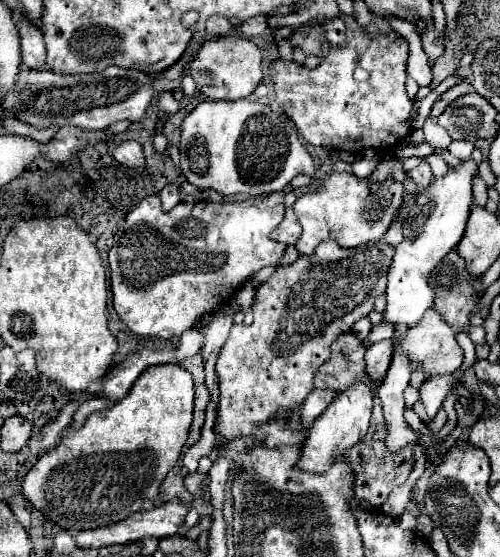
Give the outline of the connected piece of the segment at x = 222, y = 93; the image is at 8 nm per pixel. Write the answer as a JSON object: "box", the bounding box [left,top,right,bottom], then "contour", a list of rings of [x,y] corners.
{"box":[193,36,263,100],"contour":[[[225,36],[217,40],[207,40],[199,48],[193,60],[193,80],[203,98],[209,100],[241,100],[253,94],[253,90],[263,80],[263,52],[255,42],[243,36]]]}

